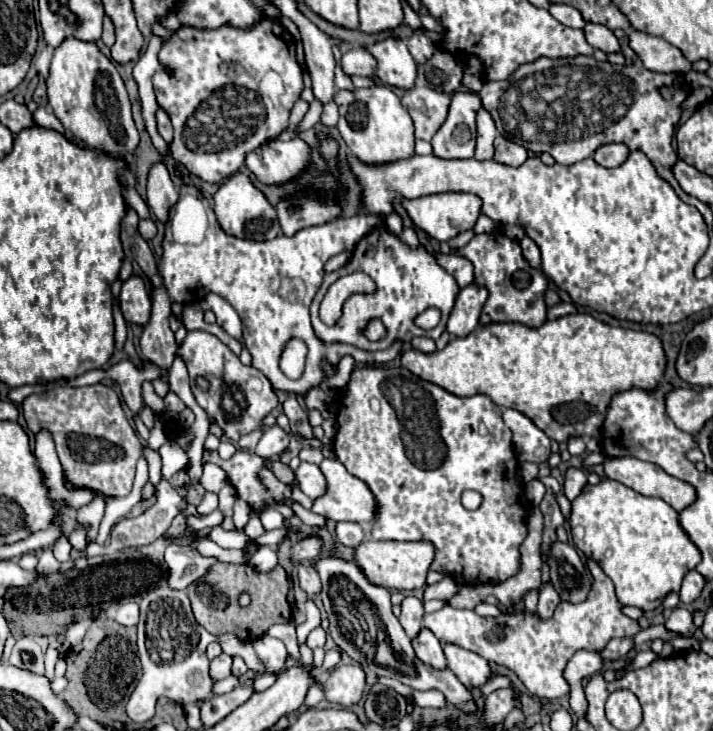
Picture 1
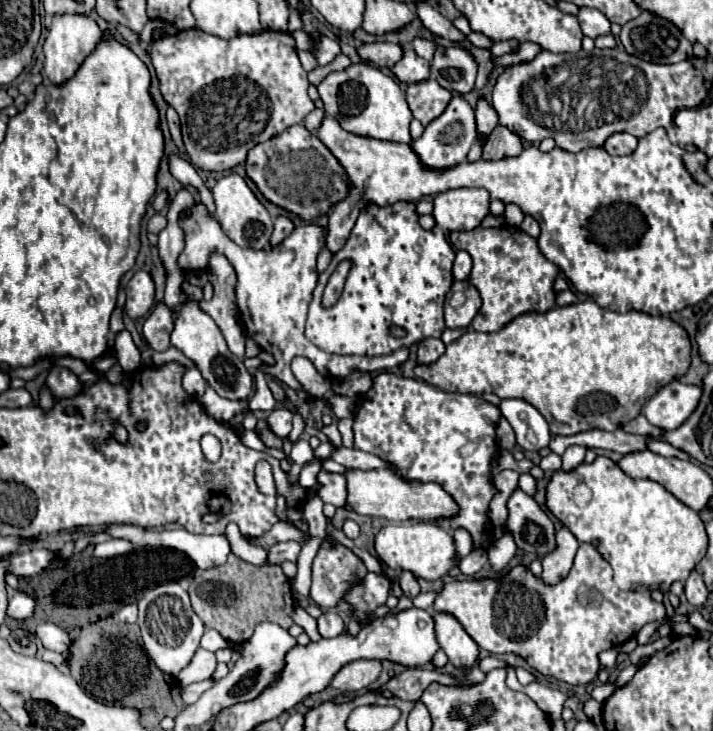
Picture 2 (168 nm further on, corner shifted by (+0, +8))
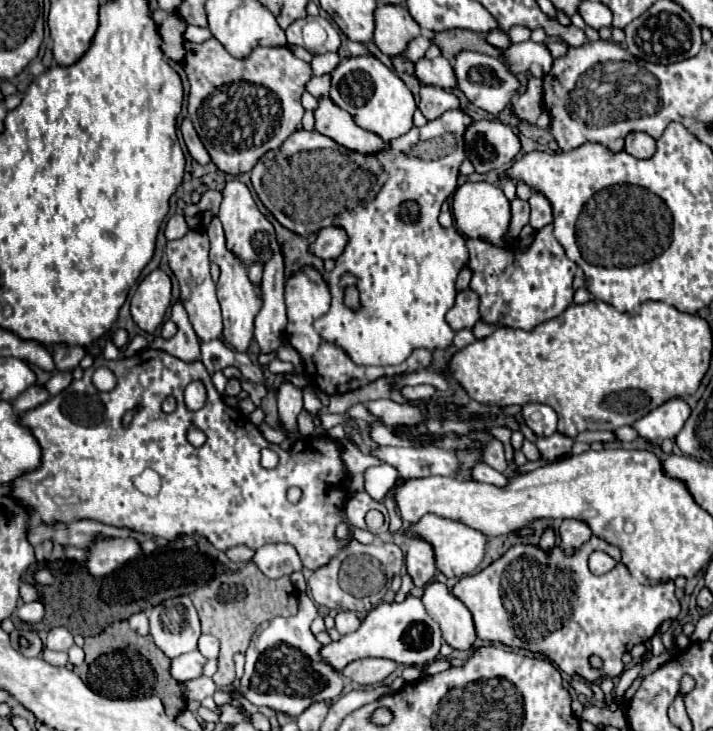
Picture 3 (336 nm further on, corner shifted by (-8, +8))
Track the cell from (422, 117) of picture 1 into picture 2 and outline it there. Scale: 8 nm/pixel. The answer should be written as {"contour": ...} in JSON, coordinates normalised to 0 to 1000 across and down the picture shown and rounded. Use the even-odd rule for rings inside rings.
{"contour":[[[599,108],[590,114],[576,114],[571,119],[571,141],[582,163],[588,163],[593,171],[604,168],[610,160],[616,160],[624,146],[633,138],[633,124],[621,122],[613,111]]]}

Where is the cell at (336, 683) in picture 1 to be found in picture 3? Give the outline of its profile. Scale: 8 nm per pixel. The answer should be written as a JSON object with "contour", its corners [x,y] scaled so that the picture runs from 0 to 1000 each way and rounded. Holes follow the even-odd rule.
{"contour":[[[520,899],[520,902],[504,902],[498,907],[489,907],[478,921],[481,921],[481,926],[487,926],[504,937],[526,937],[526,934],[534,934],[554,915],[557,915],[554,904]]]}

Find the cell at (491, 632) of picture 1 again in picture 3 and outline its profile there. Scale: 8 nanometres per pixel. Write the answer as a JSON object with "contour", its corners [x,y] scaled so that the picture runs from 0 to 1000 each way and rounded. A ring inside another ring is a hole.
{"contour":[[[829,735],[801,762],[792,762],[784,748],[764,756],[750,746],[719,746],[675,784],[647,789],[633,811],[661,836],[672,874],[764,896],[784,918],[801,926],[818,926],[826,934],[846,926],[865,926],[874,918],[874,893],[882,893],[893,880],[910,877],[933,847],[952,841],[955,830],[944,798],[891,798],[871,770],[854,784],[835,789],[823,776],[823,762],[837,751],[865,767],[871,765],[868,748],[840,735]],[[705,787],[708,808],[703,800]],[[829,896],[843,899],[846,910],[837,915],[829,912]]]}

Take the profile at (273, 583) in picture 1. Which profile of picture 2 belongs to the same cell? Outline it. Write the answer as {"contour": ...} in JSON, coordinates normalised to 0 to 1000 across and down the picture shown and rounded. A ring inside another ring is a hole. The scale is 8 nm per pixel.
{"contour":[[[321,759],[318,770],[276,784],[265,800],[265,817],[271,836],[285,850],[288,860],[304,860],[318,880],[344,880],[355,869],[355,858],[366,850],[383,850],[400,860],[411,855],[408,839],[414,825],[408,817],[408,800],[388,773],[358,776]],[[388,808],[397,814],[394,825],[388,825]]]}

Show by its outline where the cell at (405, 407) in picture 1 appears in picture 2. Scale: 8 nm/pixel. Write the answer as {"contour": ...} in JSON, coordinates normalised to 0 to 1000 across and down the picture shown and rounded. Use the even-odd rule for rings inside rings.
{"contour":[[[532,510],[523,516],[526,527],[518,538],[509,540],[509,551],[498,568],[498,611],[515,620],[526,620],[540,631],[557,639],[557,647],[571,655],[585,658],[607,658],[616,661],[644,691],[644,705],[635,710],[616,710],[613,718],[624,724],[649,721],[663,732],[666,751],[680,748],[686,743],[686,729],[680,726],[683,715],[683,688],[694,677],[694,666],[686,658],[689,631],[697,620],[694,603],[694,581],[703,570],[700,557],[677,549],[666,540],[647,540],[647,538],[624,538],[613,535],[590,518],[574,518],[554,510]]]}

